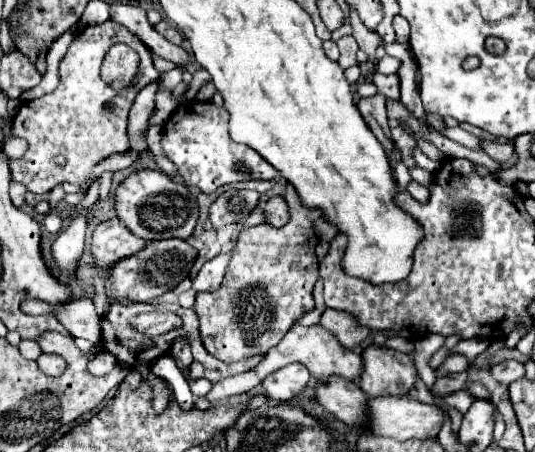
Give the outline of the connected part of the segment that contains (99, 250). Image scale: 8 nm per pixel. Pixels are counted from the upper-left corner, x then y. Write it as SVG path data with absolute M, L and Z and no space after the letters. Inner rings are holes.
M113 217L95 227L89 249L95 259L95 267L109 271L117 265L117 261L139 253L141 249L145 249L145 245L145 239L133 235L119 217Z

